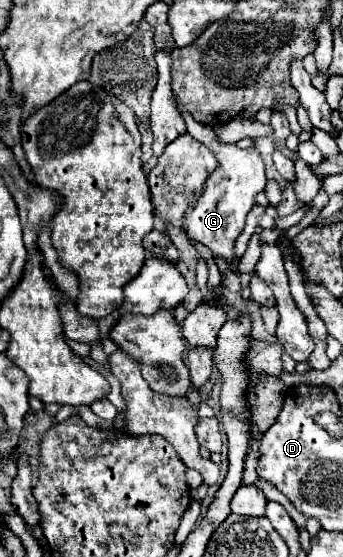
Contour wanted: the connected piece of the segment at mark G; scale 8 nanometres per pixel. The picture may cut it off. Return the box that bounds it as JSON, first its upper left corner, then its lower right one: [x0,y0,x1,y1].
[180,108,266,274]

